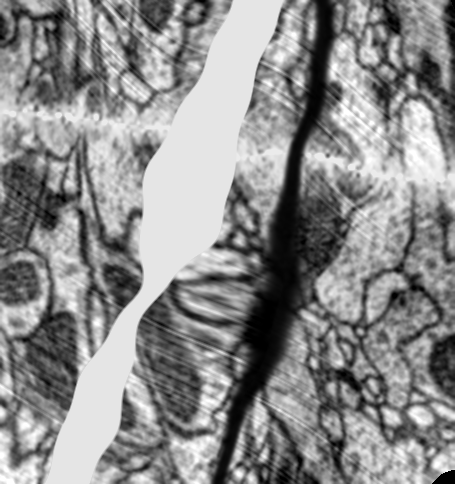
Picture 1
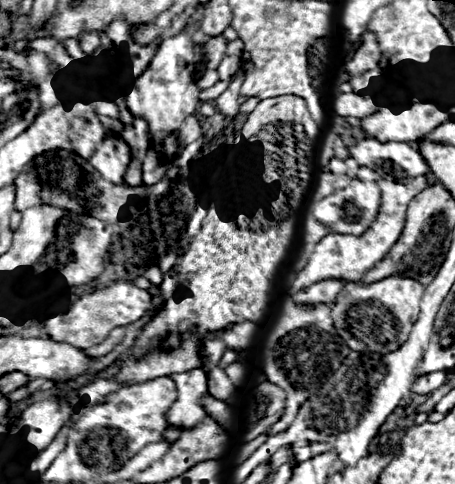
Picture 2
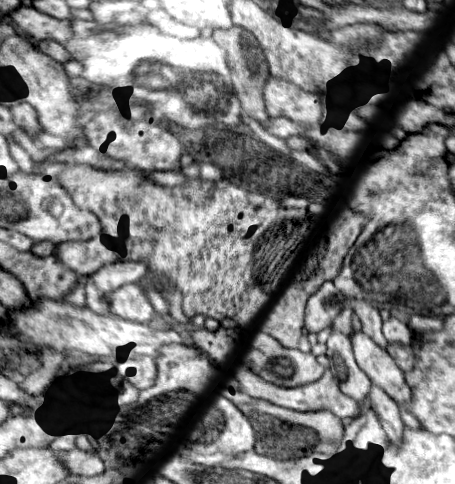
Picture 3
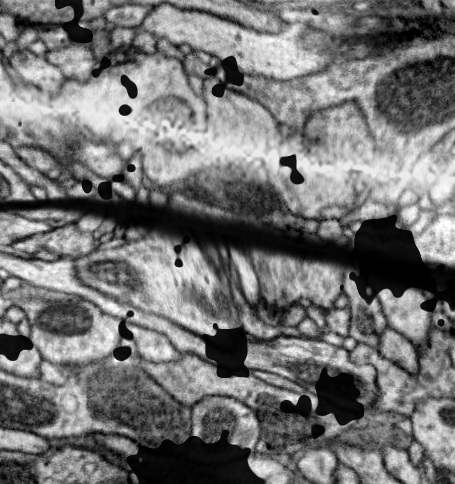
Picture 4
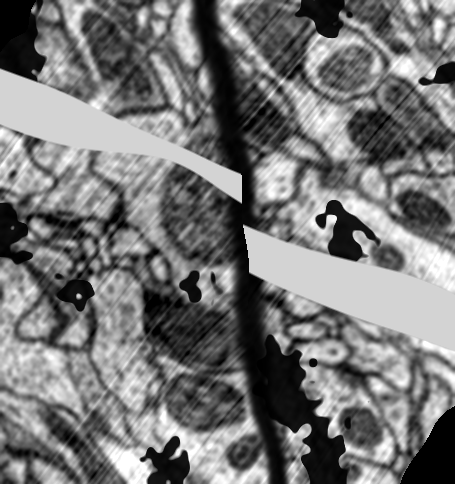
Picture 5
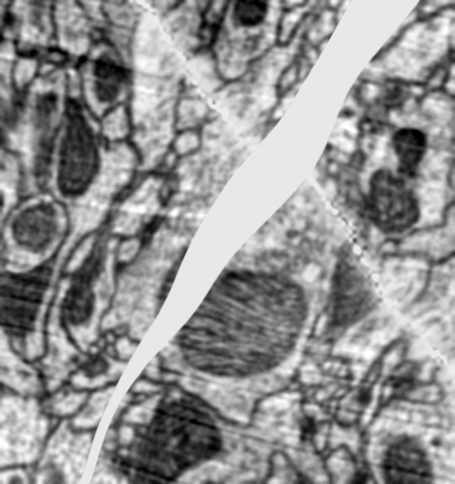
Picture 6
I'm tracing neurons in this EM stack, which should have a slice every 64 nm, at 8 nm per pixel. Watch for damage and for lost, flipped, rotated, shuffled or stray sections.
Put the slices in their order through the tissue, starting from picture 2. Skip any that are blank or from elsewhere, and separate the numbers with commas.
2, 3, 6, 5, 1, 4

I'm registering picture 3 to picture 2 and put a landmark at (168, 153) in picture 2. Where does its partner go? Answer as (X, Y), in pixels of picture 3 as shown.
(331, 154)

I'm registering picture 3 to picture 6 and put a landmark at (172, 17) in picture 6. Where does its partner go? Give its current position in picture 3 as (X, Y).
(24, 284)

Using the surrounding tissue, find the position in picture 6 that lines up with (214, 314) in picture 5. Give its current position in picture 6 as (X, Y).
(339, 262)

